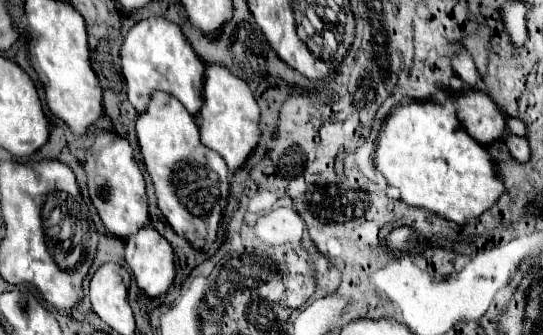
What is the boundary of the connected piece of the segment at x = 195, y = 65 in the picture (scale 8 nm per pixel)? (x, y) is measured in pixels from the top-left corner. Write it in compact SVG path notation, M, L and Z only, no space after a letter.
M150 17L136 23L120 49L122 73L126 79L128 101L138 113L146 111L148 101L154 91L164 91L174 95L190 115L198 115L202 109L202 89L204 89L204 61L192 51L192 45L184 39L180 27L164 17Z

